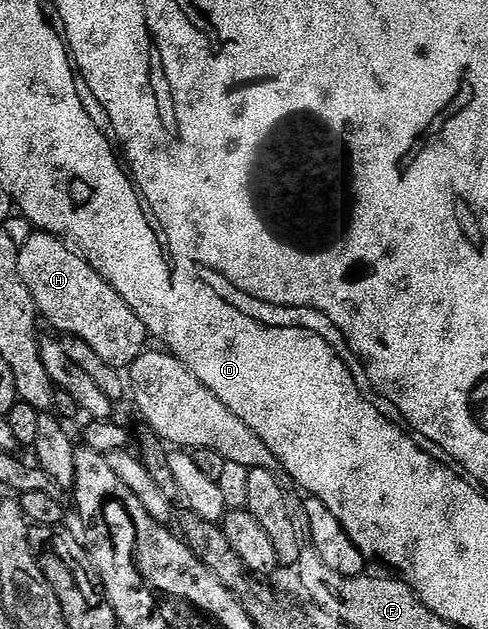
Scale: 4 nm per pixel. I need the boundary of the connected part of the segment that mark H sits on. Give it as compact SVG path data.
M34 232L20 246L18 271L34 297L37 313L41 317L43 314L56 329L63 330L63 335L87 342L92 352L109 366L129 368L147 349L146 329L133 308L63 239Z

